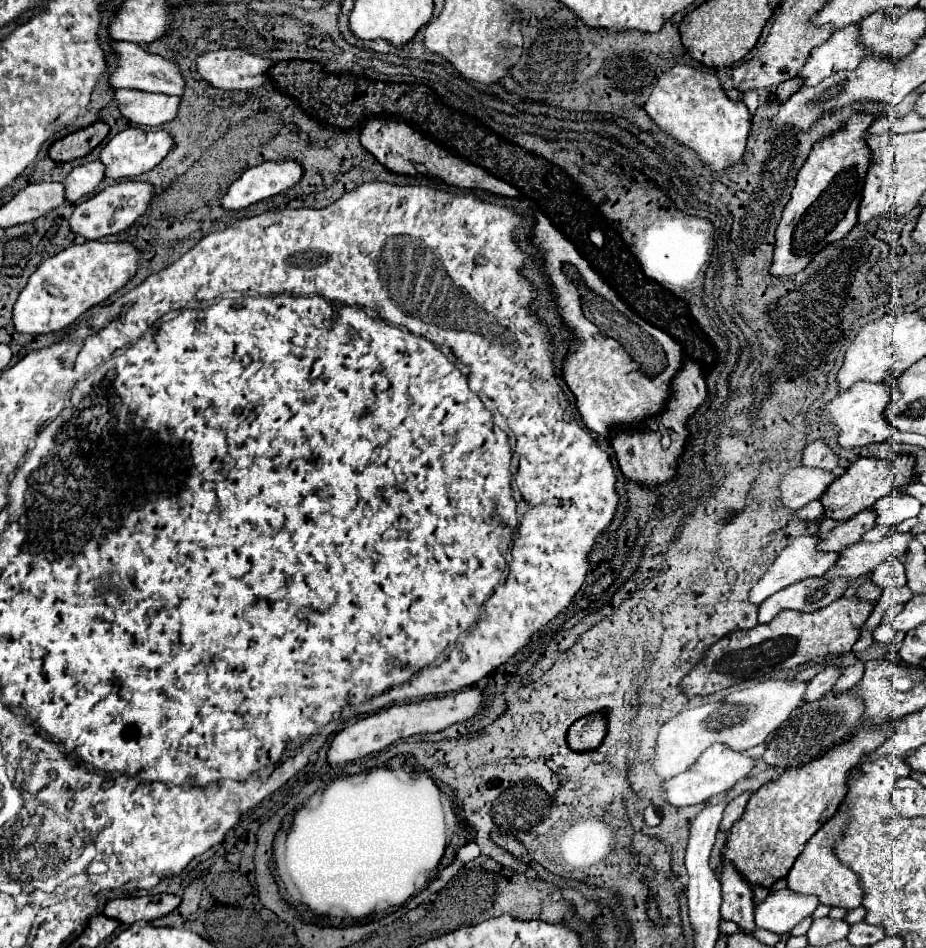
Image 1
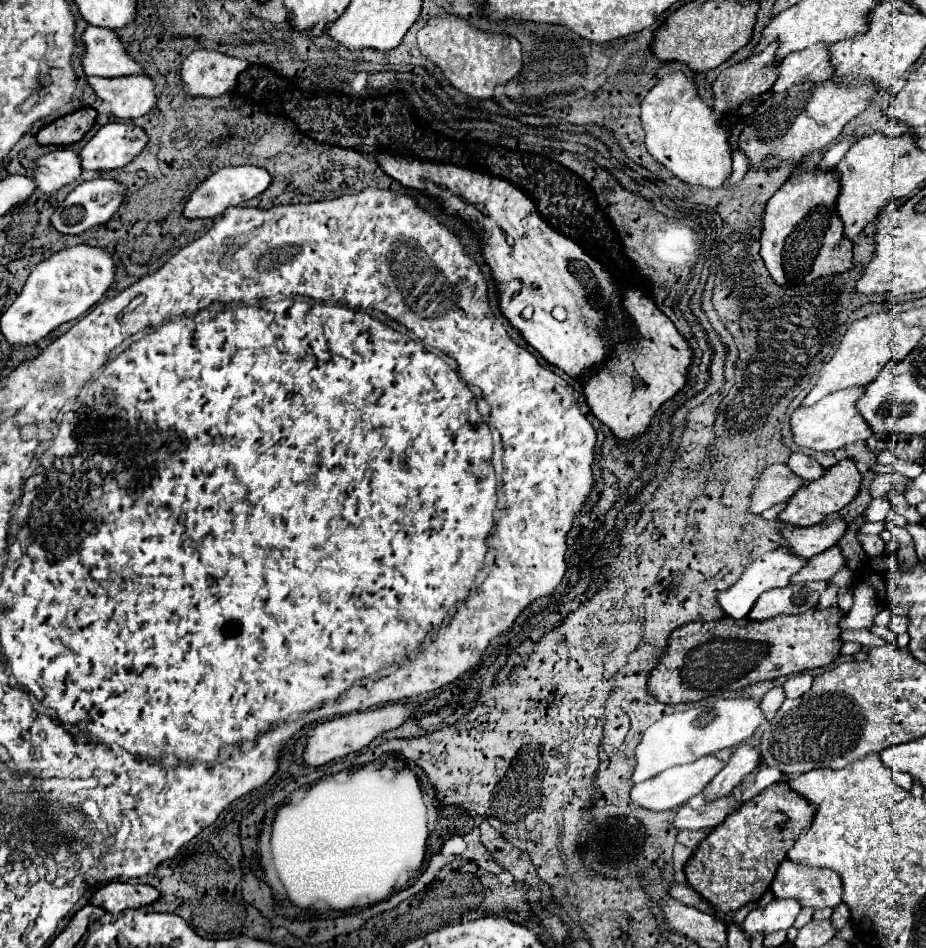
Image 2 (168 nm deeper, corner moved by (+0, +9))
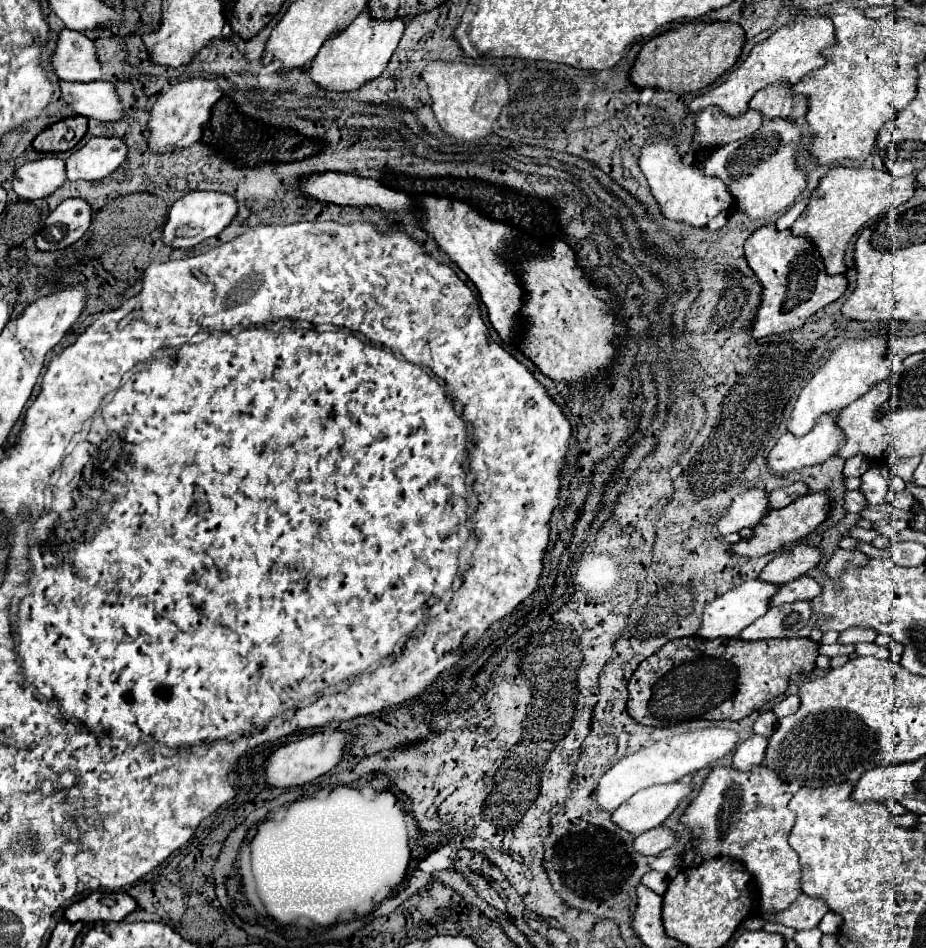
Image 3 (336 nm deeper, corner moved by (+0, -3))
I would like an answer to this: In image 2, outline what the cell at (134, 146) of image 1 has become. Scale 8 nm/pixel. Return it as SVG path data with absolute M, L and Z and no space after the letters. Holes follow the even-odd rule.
M126 122L106 124L80 150L82 168L86 170L114 170L130 164L148 144L148 136L140 126Z

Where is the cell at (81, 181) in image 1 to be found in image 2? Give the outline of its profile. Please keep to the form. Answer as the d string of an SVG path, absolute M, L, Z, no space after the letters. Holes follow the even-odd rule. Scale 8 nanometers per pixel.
M56 150L38 160L34 180L40 192L52 194L78 180L80 174L82 174L80 154L72 150Z

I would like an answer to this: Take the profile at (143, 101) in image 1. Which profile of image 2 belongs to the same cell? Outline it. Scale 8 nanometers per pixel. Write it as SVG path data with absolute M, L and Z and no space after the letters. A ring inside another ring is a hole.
M88 76L90 86L106 104L110 104L116 118L142 118L156 104L154 82L148 76L120 76L96 78Z

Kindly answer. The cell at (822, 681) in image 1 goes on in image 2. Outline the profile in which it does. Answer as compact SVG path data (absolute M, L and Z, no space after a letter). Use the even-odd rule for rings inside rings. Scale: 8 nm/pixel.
M808 672L790 676L790 678L784 682L786 698L798 698L798 696L802 696L804 692L808 692L808 690L812 688L812 682L814 682L814 676L808 674Z

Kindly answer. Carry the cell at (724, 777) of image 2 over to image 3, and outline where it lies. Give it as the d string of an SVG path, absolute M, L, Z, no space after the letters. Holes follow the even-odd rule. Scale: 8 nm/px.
M752 734L748 740L740 742L734 750L732 766L738 770L750 770L754 764L764 762L764 752L768 746L768 738L760 734Z

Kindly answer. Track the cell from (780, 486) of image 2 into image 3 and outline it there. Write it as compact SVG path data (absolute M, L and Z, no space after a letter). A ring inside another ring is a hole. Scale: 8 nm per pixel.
M762 490L742 492L740 496L734 498L734 502L730 504L724 518L720 518L720 522L716 524L716 530L720 534L730 534L730 532L738 532L742 528L752 528L762 520L762 516L766 512L768 512L766 492L762 492Z

